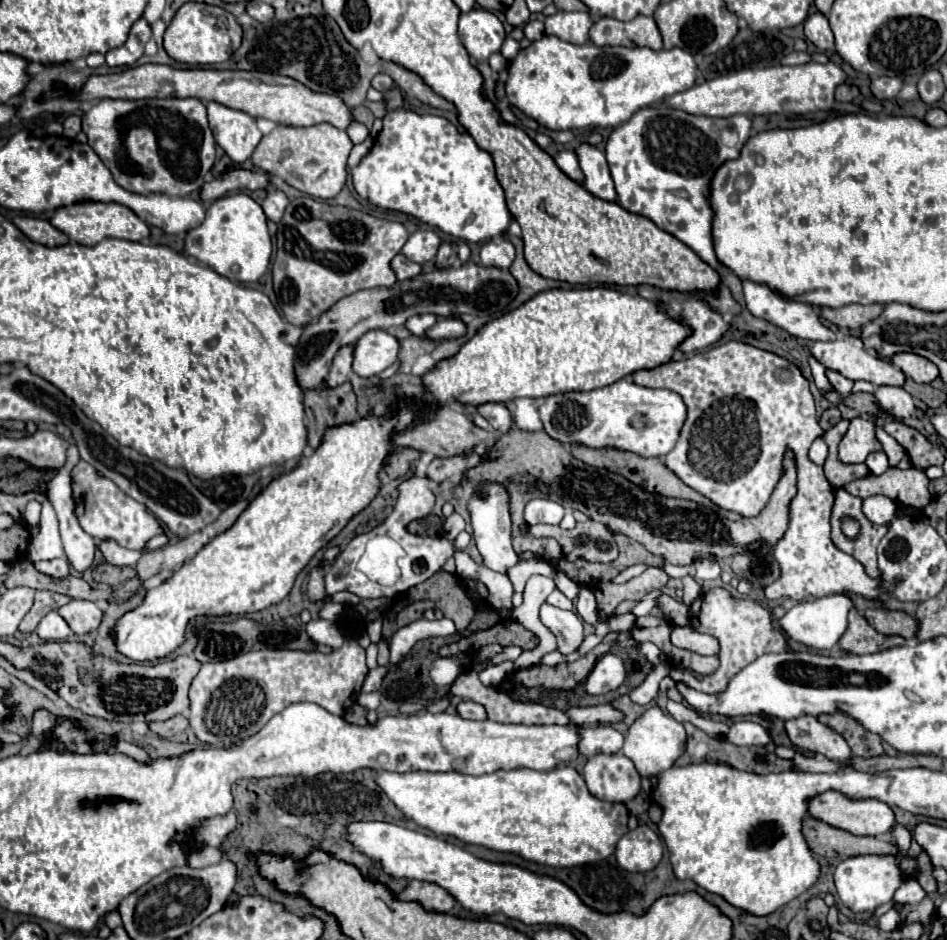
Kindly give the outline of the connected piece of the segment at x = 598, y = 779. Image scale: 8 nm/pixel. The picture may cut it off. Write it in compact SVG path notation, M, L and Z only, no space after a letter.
M598 754L584 766L584 780L592 796L608 802L628 802L640 792L640 774L624 754Z

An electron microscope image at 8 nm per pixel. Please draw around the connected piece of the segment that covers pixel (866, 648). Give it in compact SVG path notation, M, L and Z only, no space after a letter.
M852 608L852 612L848 616L848 630L840 638L838 648L846 650L850 654L874 654L874 652L880 652L880 650L886 650L886 648L894 648L894 646L902 646L902 644L904 644L904 638L878 634L866 622L862 612Z

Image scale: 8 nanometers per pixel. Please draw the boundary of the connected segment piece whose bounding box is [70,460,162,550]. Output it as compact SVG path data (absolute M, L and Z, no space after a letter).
M80 460L72 472L72 496L76 502L76 518L84 532L94 536L96 540L116 540L120 546L130 550L144 550L146 542L154 538L156 534L162 534L162 526L148 512L148 508L134 498L126 496L112 480L106 476L100 476L96 468L92 468L88 462Z

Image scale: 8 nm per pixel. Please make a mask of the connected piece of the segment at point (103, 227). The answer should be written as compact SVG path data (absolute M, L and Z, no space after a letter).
M84 202L84 204L66 206L66 208L56 210L56 214L50 222L54 228L60 228L60 232L64 232L72 244L82 244L82 246L94 246L108 236L124 238L130 242L140 242L150 236L150 228L130 208L124 208L122 204Z

